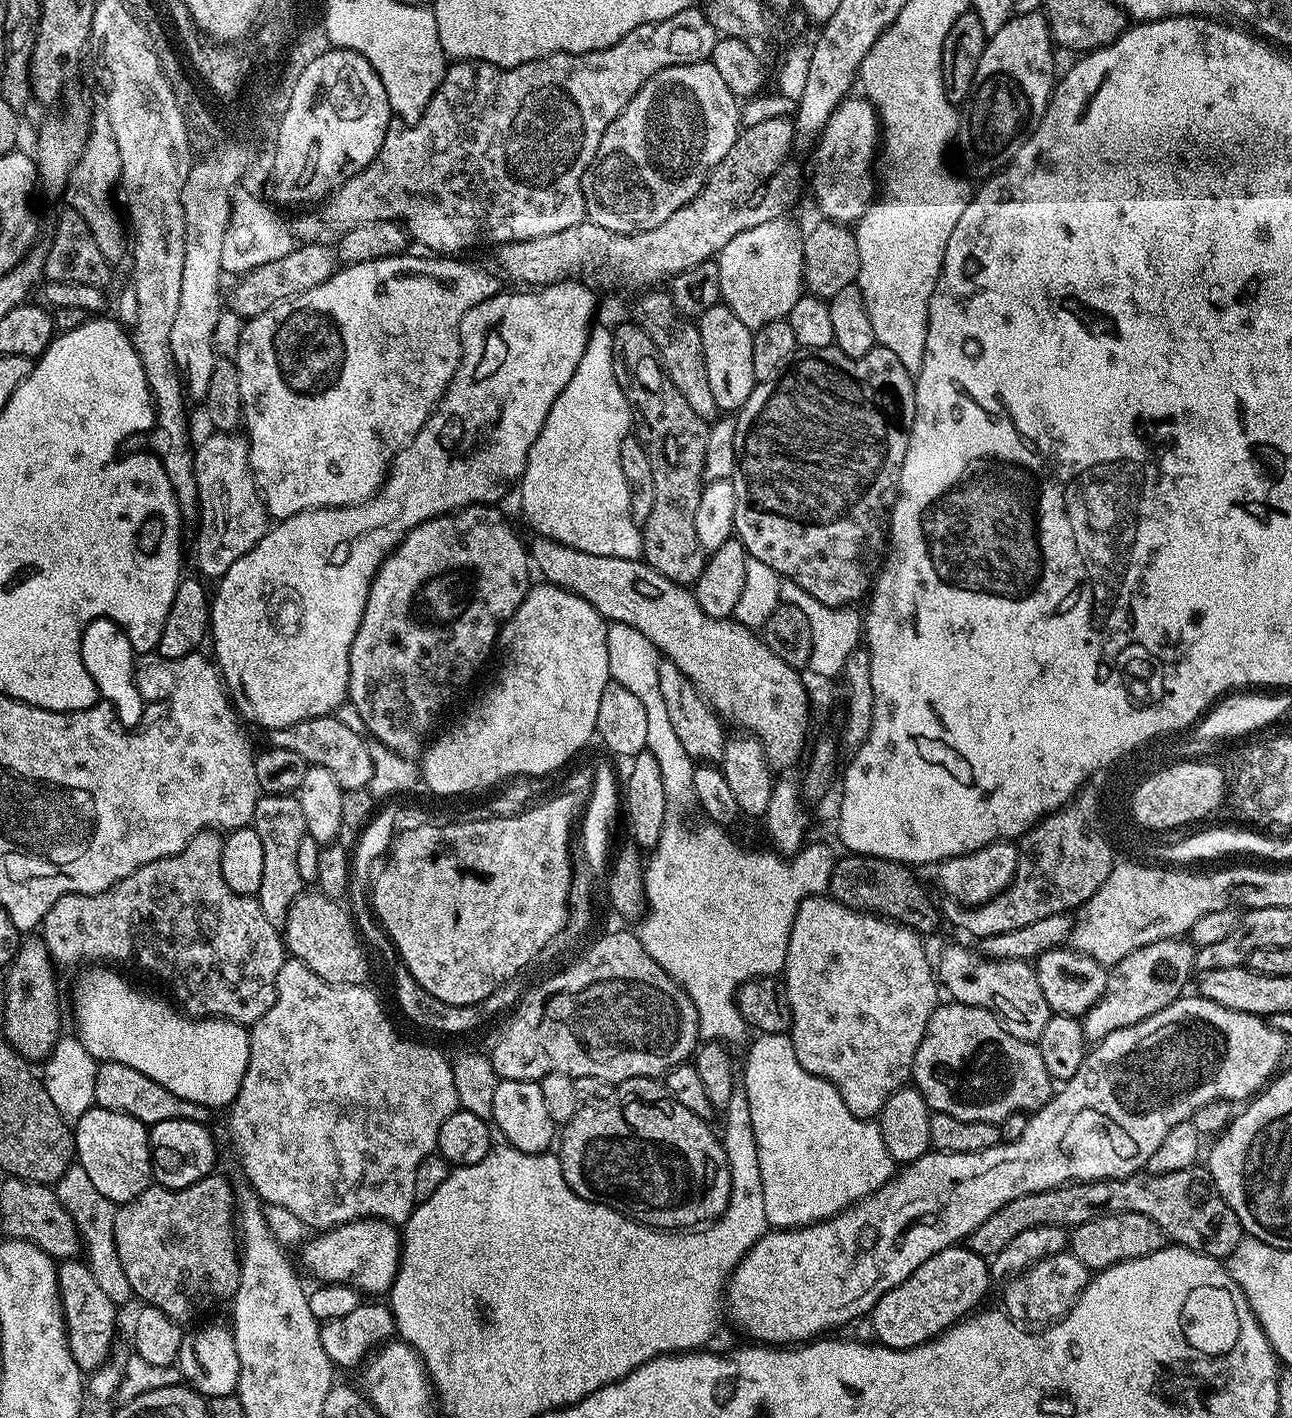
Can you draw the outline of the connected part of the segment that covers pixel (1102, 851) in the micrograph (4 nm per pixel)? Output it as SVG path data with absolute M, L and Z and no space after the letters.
M1085 794L1068 813L1053 816L1047 823L1039 820L1022 837L1028 849L1021 851L1016 874L1007 889L985 904L965 906L957 900L945 899L943 919L972 936L983 938L1022 930L1022 926L1034 926L1034 922L1050 918L1050 914L1071 913L1072 908L1079 909L1087 904L1114 867L1114 848L1106 848L1101 843L1093 827L1093 809L1093 795Z

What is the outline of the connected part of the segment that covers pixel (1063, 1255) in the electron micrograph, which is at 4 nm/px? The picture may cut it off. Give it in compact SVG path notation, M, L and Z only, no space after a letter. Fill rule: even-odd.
M1065 1250L1047 1256L1037 1264L1029 1264L1023 1272L1011 1277L1005 1283L1008 1285L1004 1288L1003 1311L1014 1321L1027 1322L1032 1326L1047 1326L1072 1311L1076 1299L1082 1294L1089 1279L1089 1268L1072 1255L1071 1251Z

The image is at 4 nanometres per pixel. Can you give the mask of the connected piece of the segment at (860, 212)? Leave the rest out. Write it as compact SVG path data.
M845 98L830 114L825 128L814 145L812 156L812 196L816 199L816 208L823 219L833 220L835 224L855 225L868 212L872 205L874 193L878 188L878 180L874 175L874 153L882 140L880 118L876 108L866 98L852 100Z

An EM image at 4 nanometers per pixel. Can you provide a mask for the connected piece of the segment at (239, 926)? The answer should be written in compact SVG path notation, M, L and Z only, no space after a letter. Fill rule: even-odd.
M205 830L177 856L150 862L105 892L71 892L58 898L44 916L42 925L42 939L53 961L63 966L80 964L95 956L100 962L136 960L138 967L161 976L176 991L178 999L186 999L189 992L183 1008L187 1015L193 1018L220 1016L245 1026L257 1024L276 1001L276 979L286 959L286 945L281 929L266 922L255 896L234 894L234 890L226 886L226 878L222 878L223 845L224 836L219 831Z

